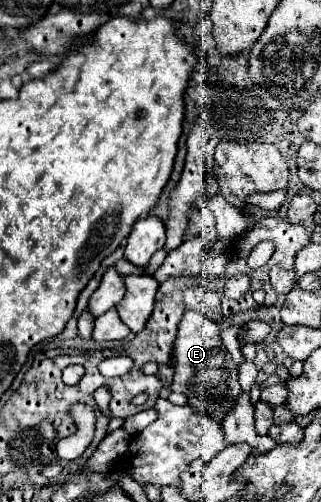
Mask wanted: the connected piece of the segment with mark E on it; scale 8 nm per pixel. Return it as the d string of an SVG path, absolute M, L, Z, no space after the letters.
M192 309L182 315L174 341L176 373L170 391L184 393L190 399L190 405L196 407L196 411L204 411L210 417L216 417L216 421L222 421L224 415L232 409L232 403L236 395L242 393L242 389L238 383L238 365L234 363L232 355L228 355L228 349L220 341L218 333L220 327L210 317Z

